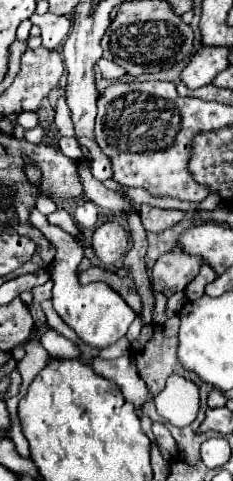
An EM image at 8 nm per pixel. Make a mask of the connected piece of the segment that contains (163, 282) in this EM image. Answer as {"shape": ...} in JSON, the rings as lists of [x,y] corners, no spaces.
{"shape":[[[168,251],[152,267],[152,289],[164,297],[172,297],[198,275],[200,265],[200,257],[186,255],[184,251]]]}

